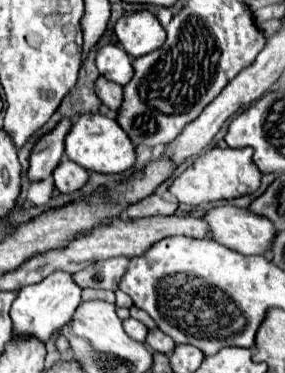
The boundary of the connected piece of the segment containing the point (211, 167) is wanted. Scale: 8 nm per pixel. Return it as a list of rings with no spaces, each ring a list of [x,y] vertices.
[[[212,148],[198,156],[192,166],[188,166],[180,176],[174,178],[170,192],[178,202],[186,206],[200,206],[204,202],[238,198],[244,194],[252,194],[260,186],[260,170],[252,160],[252,148]]]

